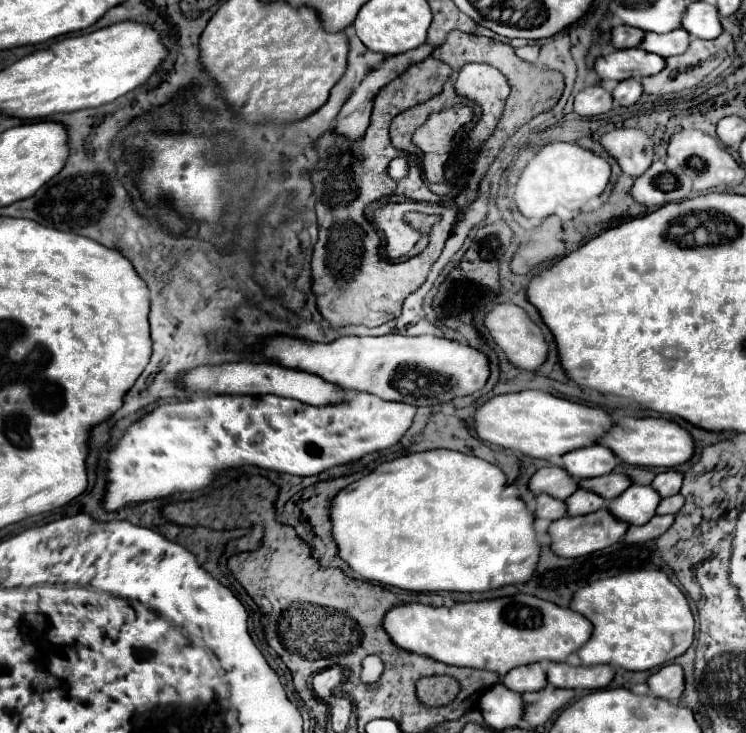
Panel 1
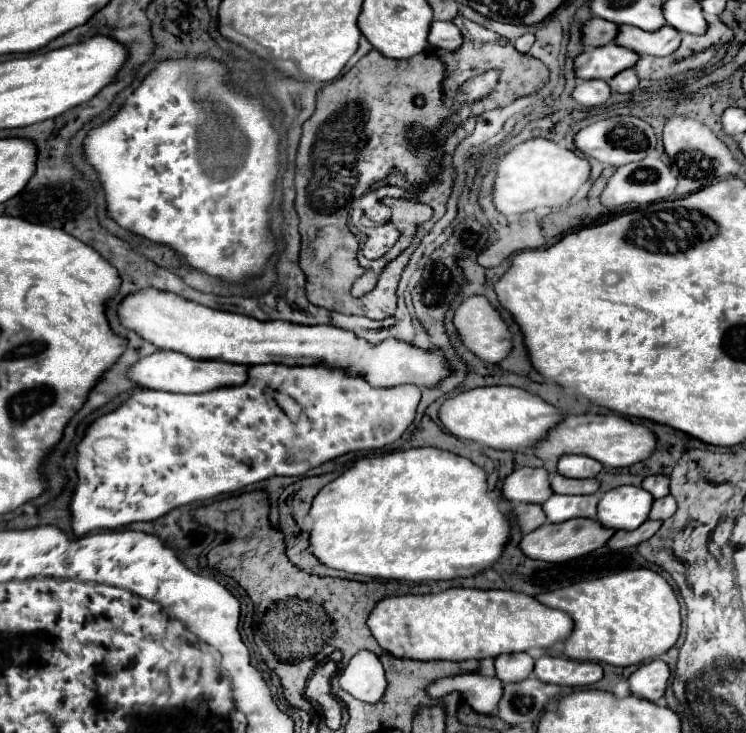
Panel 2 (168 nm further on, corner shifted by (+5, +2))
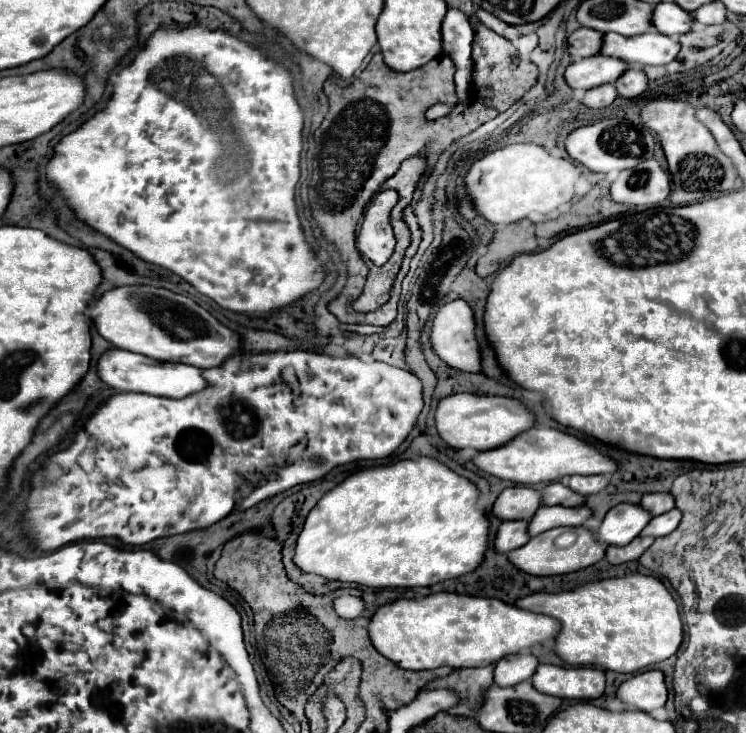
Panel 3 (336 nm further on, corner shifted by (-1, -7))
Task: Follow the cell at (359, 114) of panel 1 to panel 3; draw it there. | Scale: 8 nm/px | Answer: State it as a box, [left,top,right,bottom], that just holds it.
[442,8,472,98]

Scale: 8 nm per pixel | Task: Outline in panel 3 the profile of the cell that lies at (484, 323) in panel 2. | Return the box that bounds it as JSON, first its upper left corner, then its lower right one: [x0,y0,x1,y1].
[430,300,480,372]

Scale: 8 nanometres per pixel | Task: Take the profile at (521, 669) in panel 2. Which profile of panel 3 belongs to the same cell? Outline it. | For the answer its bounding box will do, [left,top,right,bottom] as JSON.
[494,654,538,688]

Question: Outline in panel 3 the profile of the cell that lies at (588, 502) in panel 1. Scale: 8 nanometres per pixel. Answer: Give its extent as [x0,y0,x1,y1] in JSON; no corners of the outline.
[528,506,592,536]

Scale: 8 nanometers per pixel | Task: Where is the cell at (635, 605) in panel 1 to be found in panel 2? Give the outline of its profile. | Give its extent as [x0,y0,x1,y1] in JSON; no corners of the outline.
[536,568,682,667]

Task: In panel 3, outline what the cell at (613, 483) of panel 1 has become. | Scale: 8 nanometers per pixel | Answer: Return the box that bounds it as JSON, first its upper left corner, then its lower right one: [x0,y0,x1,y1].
[542,482,584,506]

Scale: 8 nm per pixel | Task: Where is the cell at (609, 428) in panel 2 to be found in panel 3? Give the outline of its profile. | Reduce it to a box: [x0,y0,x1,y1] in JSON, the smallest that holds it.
[472,426,616,486]

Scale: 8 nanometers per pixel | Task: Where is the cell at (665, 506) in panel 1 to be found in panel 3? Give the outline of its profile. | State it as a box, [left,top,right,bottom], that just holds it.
[640,508,682,538]

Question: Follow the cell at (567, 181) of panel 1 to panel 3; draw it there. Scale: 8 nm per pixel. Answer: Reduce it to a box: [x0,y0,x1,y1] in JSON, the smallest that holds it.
[464,144,580,224]

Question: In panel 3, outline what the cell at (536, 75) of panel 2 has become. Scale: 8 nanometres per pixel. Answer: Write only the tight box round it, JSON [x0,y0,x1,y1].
[470,16,538,112]

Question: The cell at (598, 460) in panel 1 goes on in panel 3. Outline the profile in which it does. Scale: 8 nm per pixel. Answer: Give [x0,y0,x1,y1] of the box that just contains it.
[568,474,608,496]

